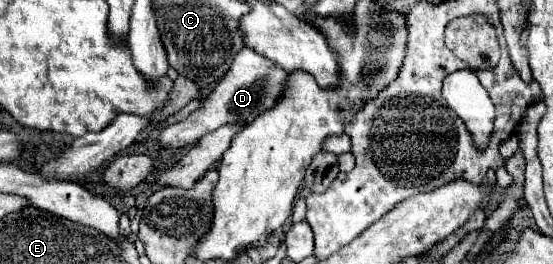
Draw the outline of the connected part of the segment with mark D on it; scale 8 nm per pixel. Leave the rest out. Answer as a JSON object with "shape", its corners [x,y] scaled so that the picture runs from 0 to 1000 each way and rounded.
{"shape":[[[439,178],[425,208],[407,292],[396,307],[389,345],[382,345],[374,360],[374,375],[363,390],[363,405],[353,413],[345,436],[338,436],[331,458],[306,473],[291,496],[291,557],[342,564],[371,504],[382,504],[382,496],[396,489],[400,473],[414,473],[414,466],[450,473],[454,458],[465,451],[465,436],[472,436],[472,420],[483,420],[486,405],[494,405],[494,390],[501,390],[501,375],[512,360],[512,345],[519,330],[519,292],[523,292],[523,277],[515,261],[497,254],[494,231],[465,208],[465,193]]]}

